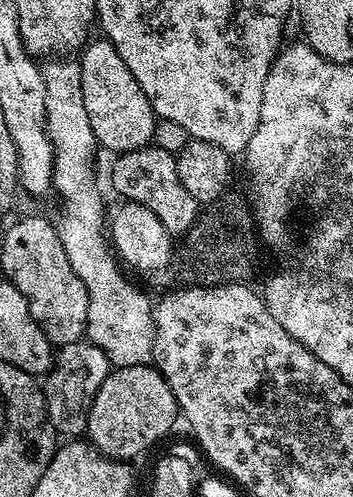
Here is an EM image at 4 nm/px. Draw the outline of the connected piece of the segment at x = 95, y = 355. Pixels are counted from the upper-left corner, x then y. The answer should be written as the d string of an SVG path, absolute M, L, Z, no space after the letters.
M86 339L78 340L76 344L64 344L58 349L51 371L45 376L45 395L47 417L60 437L79 438L86 433L91 400L97 390L101 390L101 382L105 382L108 371L109 359L106 353Z

